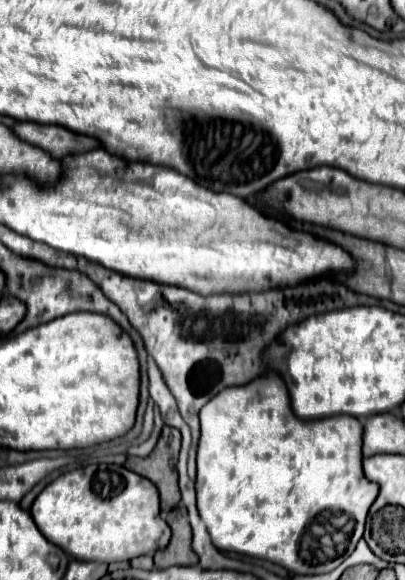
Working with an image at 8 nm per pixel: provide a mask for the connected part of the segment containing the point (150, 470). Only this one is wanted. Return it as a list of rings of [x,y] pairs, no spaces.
[[[164,426],[162,436],[154,452],[148,458],[130,456],[124,464],[128,470],[142,474],[144,478],[152,480],[158,486],[160,500],[162,500],[162,512],[170,512],[180,502],[178,472],[176,472],[178,452],[180,452],[180,432],[176,428]]]

